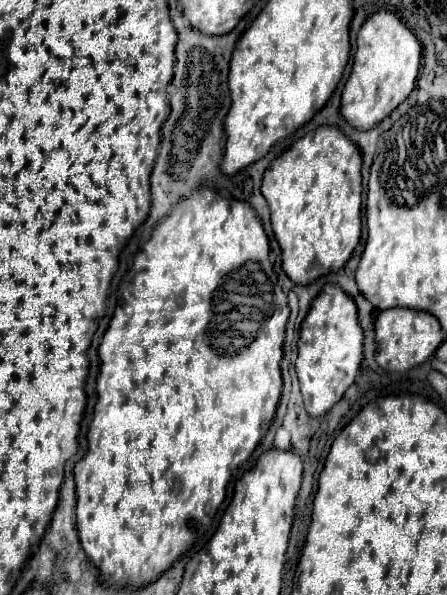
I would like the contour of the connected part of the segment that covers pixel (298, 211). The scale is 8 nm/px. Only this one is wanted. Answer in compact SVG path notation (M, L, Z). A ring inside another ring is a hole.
M318 126L272 160L262 180L262 194L272 214L272 230L282 248L282 268L296 284L340 270L360 242L362 232L362 150L336 126Z

